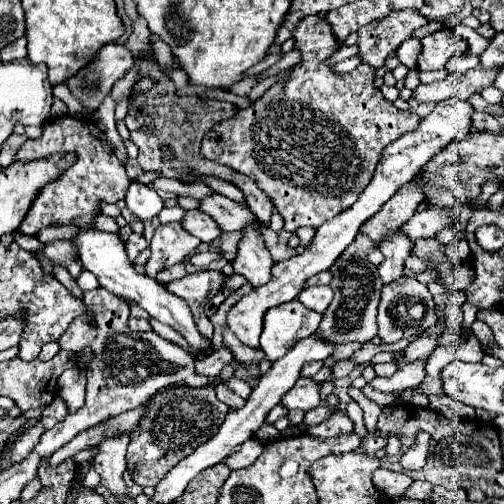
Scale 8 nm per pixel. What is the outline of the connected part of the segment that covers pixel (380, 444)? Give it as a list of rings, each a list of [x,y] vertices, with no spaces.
[[[368,434],[364,440],[362,440],[362,446],[364,446],[364,450],[368,452],[368,454],[374,454],[376,450],[380,450],[380,448],[384,448],[388,442],[384,440],[384,438],[374,438],[372,434]]]

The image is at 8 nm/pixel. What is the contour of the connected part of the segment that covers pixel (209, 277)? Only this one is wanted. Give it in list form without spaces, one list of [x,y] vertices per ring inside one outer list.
[[[212,270],[188,274],[176,282],[166,284],[168,292],[172,292],[174,296],[180,296],[188,302],[192,316],[196,320],[196,328],[198,328],[200,336],[204,336],[206,340],[212,340],[214,328],[212,328],[212,322],[208,320],[208,316],[204,316],[204,306],[222,286],[224,286],[224,272],[212,272]]]

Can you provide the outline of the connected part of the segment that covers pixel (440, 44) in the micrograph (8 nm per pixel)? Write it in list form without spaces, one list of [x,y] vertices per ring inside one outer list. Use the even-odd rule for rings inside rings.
[[[442,28],[420,40],[422,52],[418,58],[418,70],[440,70],[446,68],[448,60],[458,54],[466,54],[466,40],[452,28]]]

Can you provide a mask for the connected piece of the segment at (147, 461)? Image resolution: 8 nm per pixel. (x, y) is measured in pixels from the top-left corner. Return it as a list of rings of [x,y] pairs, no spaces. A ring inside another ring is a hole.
[[[214,384],[204,388],[178,386],[150,400],[150,410],[140,422],[128,444],[128,470],[140,486],[156,486],[182,458],[192,454],[200,444],[208,442],[228,414],[228,406],[216,398]]]

